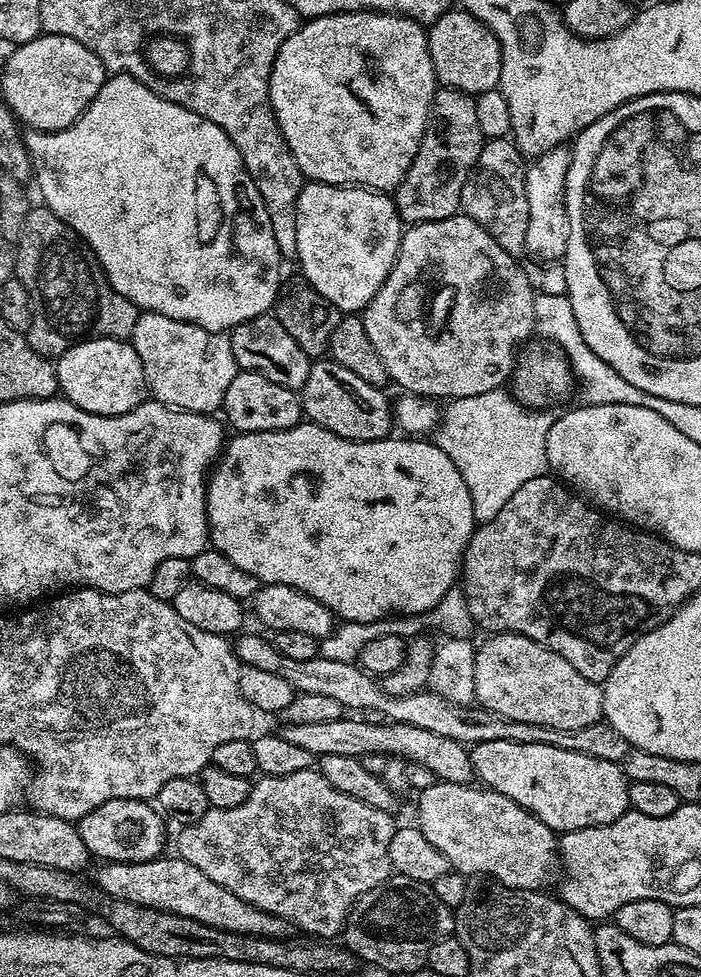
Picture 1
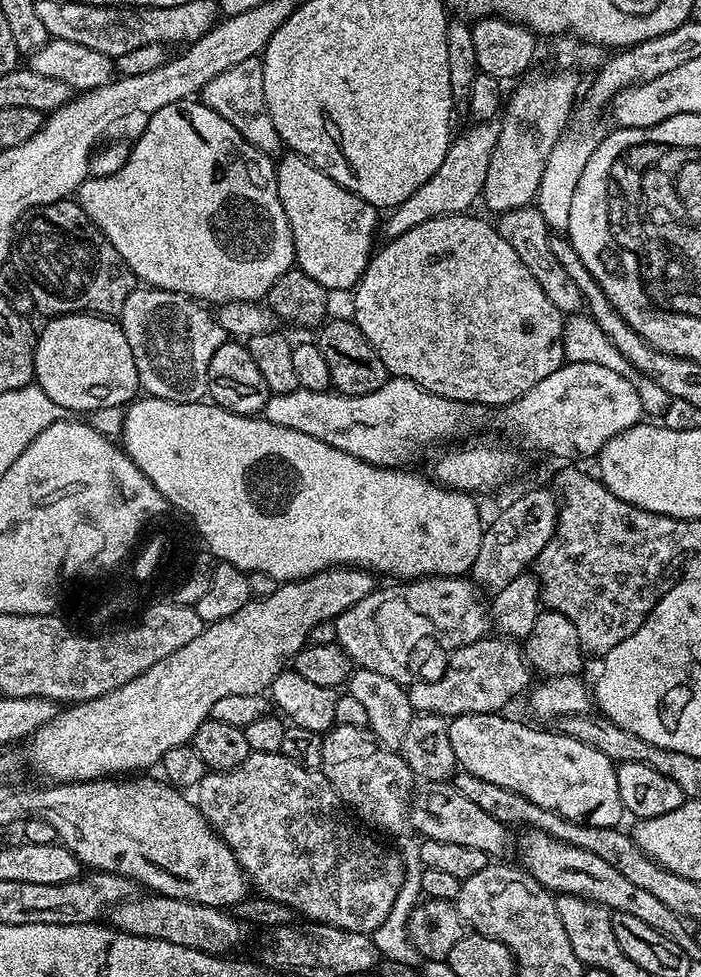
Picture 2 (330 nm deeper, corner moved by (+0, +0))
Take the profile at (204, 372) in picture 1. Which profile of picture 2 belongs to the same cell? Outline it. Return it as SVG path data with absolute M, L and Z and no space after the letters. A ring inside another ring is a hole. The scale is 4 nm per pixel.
M133 287L118 323L126 334L126 342L130 342L140 388L147 395L179 404L194 404L208 396L210 358L226 342L226 333L215 315L207 310L191 296L163 292L160 288Z

